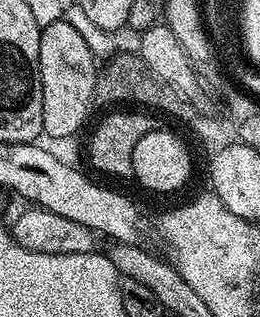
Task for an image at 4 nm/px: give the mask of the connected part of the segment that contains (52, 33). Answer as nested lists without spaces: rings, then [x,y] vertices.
[[[65,18],[42,28],[38,72],[44,97],[43,132],[54,139],[66,139],[69,135],[76,134],[81,129],[86,114],[92,111],[96,56],[88,49],[84,37],[80,37],[80,33],[76,33],[76,29],[72,29],[72,25]]]

